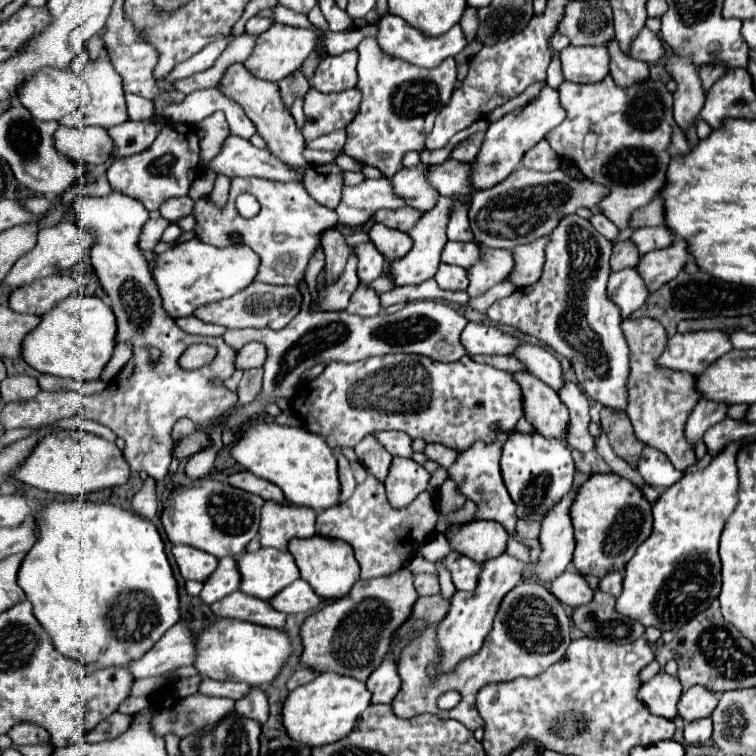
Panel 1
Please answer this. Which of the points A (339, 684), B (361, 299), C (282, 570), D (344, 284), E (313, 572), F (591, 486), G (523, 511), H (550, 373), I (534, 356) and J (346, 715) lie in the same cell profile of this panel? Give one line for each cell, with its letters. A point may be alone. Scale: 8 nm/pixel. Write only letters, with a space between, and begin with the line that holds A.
A J
B
C
D
E
F
G
H I

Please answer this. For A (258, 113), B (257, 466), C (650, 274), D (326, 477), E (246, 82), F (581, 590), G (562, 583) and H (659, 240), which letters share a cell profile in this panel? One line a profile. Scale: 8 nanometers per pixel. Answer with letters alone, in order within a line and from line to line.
A E
B D
C
F G
H

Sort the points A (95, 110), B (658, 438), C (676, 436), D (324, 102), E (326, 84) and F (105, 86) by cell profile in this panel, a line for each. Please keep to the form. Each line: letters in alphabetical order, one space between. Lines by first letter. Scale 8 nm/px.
A F
B C
D
E

